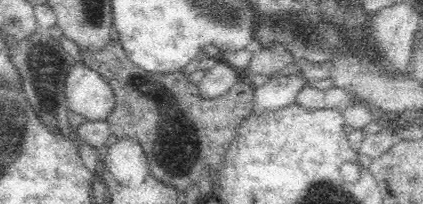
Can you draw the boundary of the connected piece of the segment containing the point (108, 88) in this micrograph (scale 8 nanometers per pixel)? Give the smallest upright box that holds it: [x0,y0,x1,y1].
[66,65,116,119]

